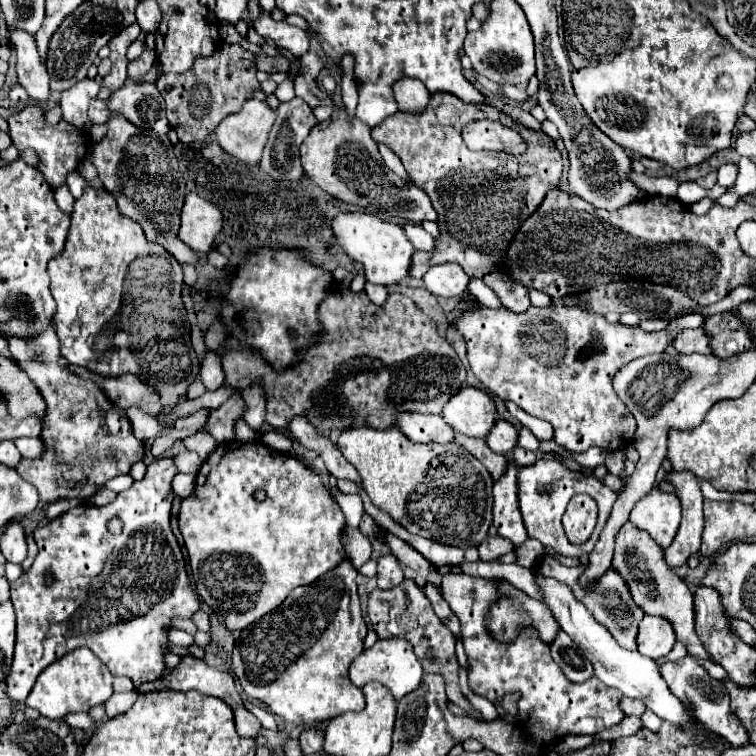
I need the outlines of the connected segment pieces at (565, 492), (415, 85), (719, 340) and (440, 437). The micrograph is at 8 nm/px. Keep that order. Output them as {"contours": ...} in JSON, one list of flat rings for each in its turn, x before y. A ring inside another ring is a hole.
{"contours":[[[537,459,533,465,521,467,517,471,517,487,519,487,519,507,521,507,521,515,523,515,523,523,525,523,527,535,537,539,537,541,541,541,545,547,551,547,555,553,565,555,565,557,581,557,583,553,591,553,593,551,593,547,597,543,597,537,599,537,599,533,601,533,609,513,611,513,613,501,617,499,617,493,611,491,607,485,603,485,599,479,575,473,575,471,567,469,565,465,553,461,553,459],[575,493,587,493,599,505,599,521,595,525,595,531,581,545,573,545,567,539,567,535,563,531,563,525,561,525,561,517,565,513,565,507,567,507,569,499]],[[401,79,393,85,395,101,403,113,421,113,431,99,431,93,417,79]],[[723,311,723,313,707,317,703,329,713,335,711,347,715,355,721,359,743,353,751,349,755,343,749,325,741,321,737,311]],[[401,413,397,427,415,443,453,443,455,431,443,421,441,415]]]}

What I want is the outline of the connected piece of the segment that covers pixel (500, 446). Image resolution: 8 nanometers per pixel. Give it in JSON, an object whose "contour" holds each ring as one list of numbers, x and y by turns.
{"contour":[[497,421,491,429,491,433,487,435,487,445,495,451,495,453,509,453,511,449,517,447,517,429,507,423,507,421]]}

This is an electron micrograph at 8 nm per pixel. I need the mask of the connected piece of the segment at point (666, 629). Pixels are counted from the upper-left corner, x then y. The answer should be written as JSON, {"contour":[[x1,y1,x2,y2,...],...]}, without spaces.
{"contour":[[653,615,643,617,637,635,639,653,651,659,661,659,673,649,673,643,675,643,675,631,665,617,653,617]]}

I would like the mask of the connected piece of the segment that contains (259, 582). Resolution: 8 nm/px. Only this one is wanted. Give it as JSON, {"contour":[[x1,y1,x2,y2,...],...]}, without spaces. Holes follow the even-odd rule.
{"contour":[[261,441,221,443,201,465,193,493,181,501,177,523,189,553,197,595,219,615,229,631,249,627,265,613,277,609,295,587,309,585,329,569,347,561,341,543,345,515,323,485,319,473,287,453,265,447],[257,491,265,491,263,501,253,497]]}

